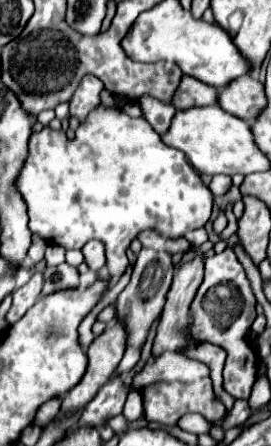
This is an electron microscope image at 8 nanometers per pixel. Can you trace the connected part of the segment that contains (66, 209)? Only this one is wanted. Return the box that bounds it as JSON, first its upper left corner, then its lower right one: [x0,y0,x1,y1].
[18,103,214,279]

